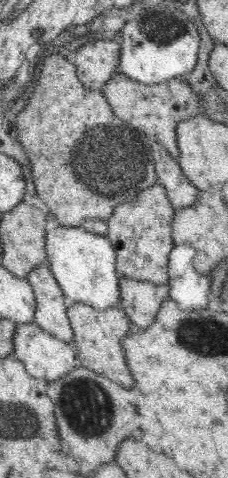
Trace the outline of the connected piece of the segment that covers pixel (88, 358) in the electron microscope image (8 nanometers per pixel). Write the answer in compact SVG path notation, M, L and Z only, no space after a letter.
M69 303L67 315L71 330L74 333L73 347L77 353L77 362L97 374L115 380L123 388L133 388L133 376L127 368L123 354L122 341L134 328L129 317L120 309L95 309L84 303Z

